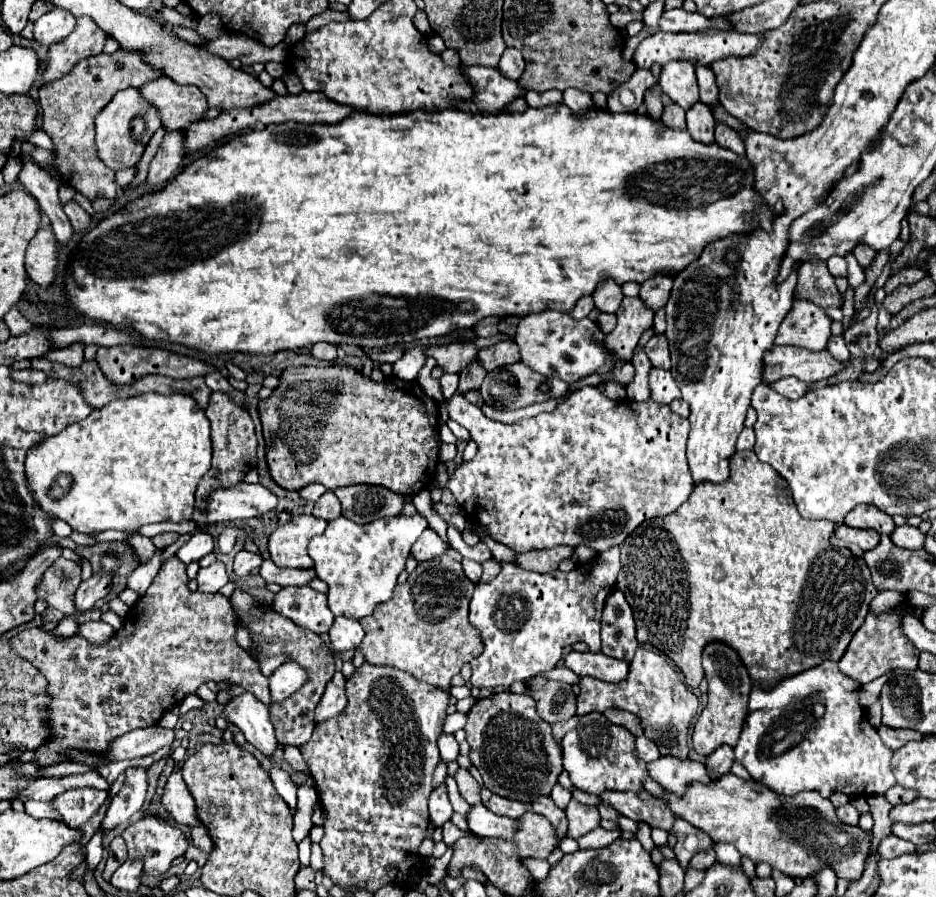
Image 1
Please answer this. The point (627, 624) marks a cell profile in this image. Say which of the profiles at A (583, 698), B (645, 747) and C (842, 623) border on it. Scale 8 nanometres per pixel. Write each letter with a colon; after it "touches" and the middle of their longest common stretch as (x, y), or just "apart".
A: touches (634, 653)
B: apart
C: touches (632, 613)

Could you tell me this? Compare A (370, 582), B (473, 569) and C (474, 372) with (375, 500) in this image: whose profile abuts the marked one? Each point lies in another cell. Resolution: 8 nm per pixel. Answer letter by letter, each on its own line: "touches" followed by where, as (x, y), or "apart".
A: touches (370, 521)
B: apart
C: apart

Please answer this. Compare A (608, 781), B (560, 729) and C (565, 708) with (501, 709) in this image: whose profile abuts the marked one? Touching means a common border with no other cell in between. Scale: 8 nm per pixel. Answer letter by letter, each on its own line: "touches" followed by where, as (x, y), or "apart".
A: touches (561, 756)
B: touches (552, 736)
C: touches (535, 707)

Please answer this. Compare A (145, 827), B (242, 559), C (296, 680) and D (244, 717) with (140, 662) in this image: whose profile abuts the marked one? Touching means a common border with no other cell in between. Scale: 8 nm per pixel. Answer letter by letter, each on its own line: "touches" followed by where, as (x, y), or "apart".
A: apart
B: apart
C: touches (268, 690)
D: touches (256, 697)

